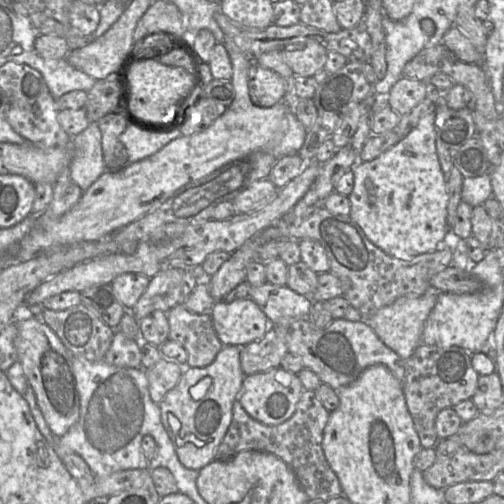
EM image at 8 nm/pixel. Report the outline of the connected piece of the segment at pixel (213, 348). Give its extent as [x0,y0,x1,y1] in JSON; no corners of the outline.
[167,303,223,367]

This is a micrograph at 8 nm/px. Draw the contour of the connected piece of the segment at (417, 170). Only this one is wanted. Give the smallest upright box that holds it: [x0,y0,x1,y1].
[349,111,452,260]

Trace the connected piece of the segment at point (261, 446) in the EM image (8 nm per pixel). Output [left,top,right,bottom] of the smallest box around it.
[214,390,343,503]

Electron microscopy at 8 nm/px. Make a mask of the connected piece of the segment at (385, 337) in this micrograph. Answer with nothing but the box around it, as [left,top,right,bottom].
[361,289,441,360]

